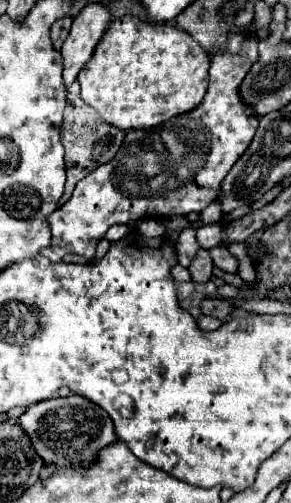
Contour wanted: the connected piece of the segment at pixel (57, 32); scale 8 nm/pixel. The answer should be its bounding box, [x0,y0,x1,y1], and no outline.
[52,17,72,49]

